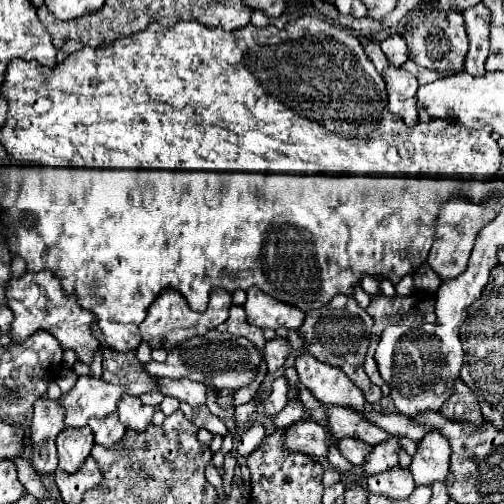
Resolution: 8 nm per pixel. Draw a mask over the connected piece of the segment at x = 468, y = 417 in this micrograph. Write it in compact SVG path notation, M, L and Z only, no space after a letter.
M461 379L455 381L455 393L443 405L441 413L447 415L449 419L455 419L455 421L467 421L467 423L473 423L473 425L481 425L483 423L479 401Z

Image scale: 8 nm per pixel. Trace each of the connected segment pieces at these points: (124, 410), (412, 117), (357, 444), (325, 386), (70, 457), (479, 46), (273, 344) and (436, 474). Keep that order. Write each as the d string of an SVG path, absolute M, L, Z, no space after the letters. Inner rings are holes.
M123 395L119 399L119 403L117 403L119 421L127 429L133 429L137 433L141 433L143 429L147 429L147 425L151 423L153 413L155 413L155 409L149 407L149 405L143 405L139 401L139 397L127 397L127 395Z
M389 65L383 71L383 81L389 95L389 111L401 115L411 127L417 123L417 79L401 67Z
M343 439L339 441L339 451L343 457L347 457L353 465L363 467L363 463L367 461L367 455L371 453L371 445L363 443L363 441L351 441L351 439Z
M301 353L297 357L295 369L299 373L299 381L315 395L317 401L341 405L357 413L363 413L363 393L359 393L359 387L351 385L351 381L341 369L325 365L309 353Z
M91 427L83 429L63 429L57 435L57 451L59 451L59 467L67 473L75 473L89 457L91 447L95 445Z
M479 3L463 11L465 29L469 37L469 51L465 57L465 71L481 77L485 73L485 59L489 53L489 23L491 11Z
M277 337L277 339L273 339L273 341L267 341L267 345L265 345L265 349L263 349L263 359L267 361L269 371L275 373L277 369L281 369L283 363L287 361L289 353L291 353L291 345L289 345L287 339Z
M429 433L423 441L417 443L417 453L409 471L417 485L433 485L435 481L443 481L449 471L449 441L439 433Z

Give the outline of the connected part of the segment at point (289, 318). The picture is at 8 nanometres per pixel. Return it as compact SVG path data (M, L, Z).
M259 289L247 291L247 303L243 307L247 313L247 323L261 329L299 329L305 317L301 309L281 303Z

